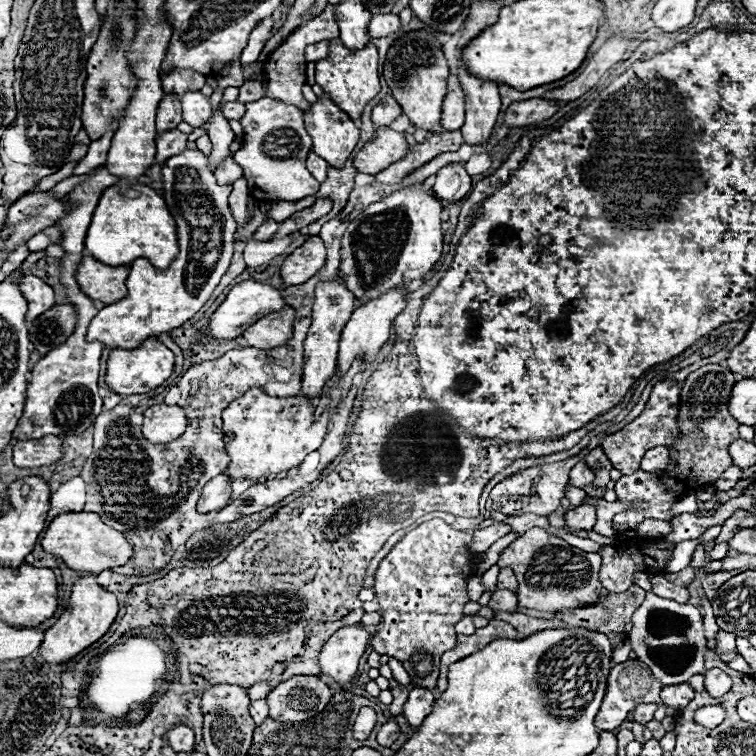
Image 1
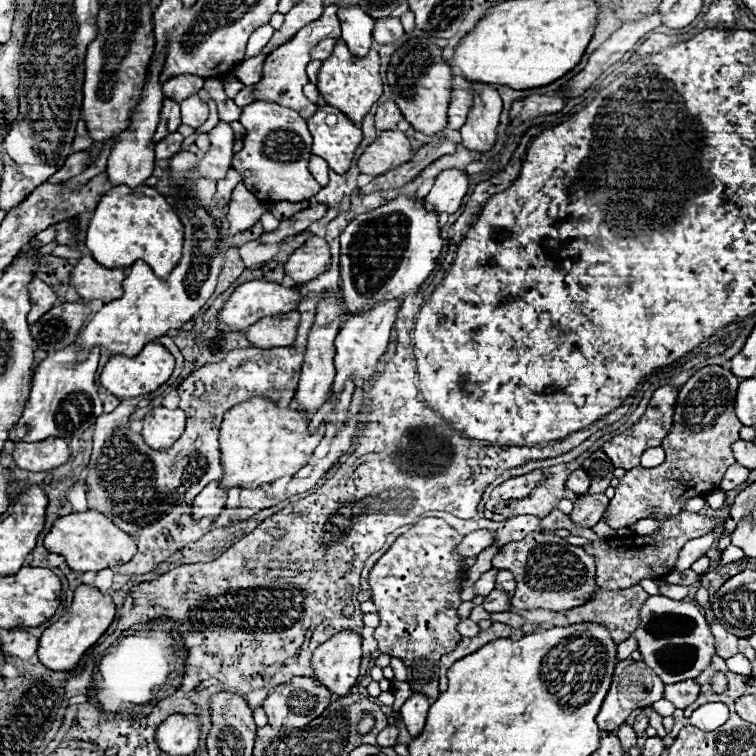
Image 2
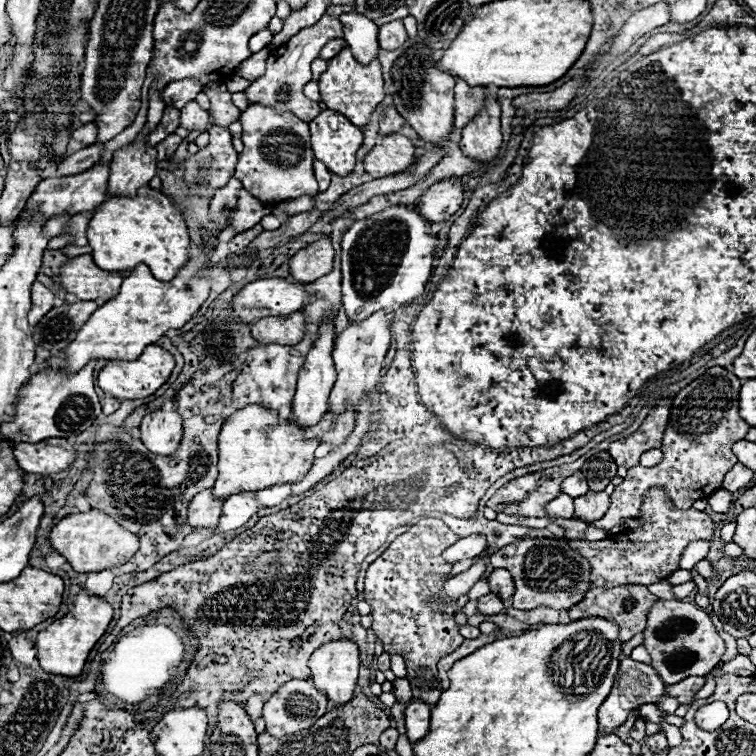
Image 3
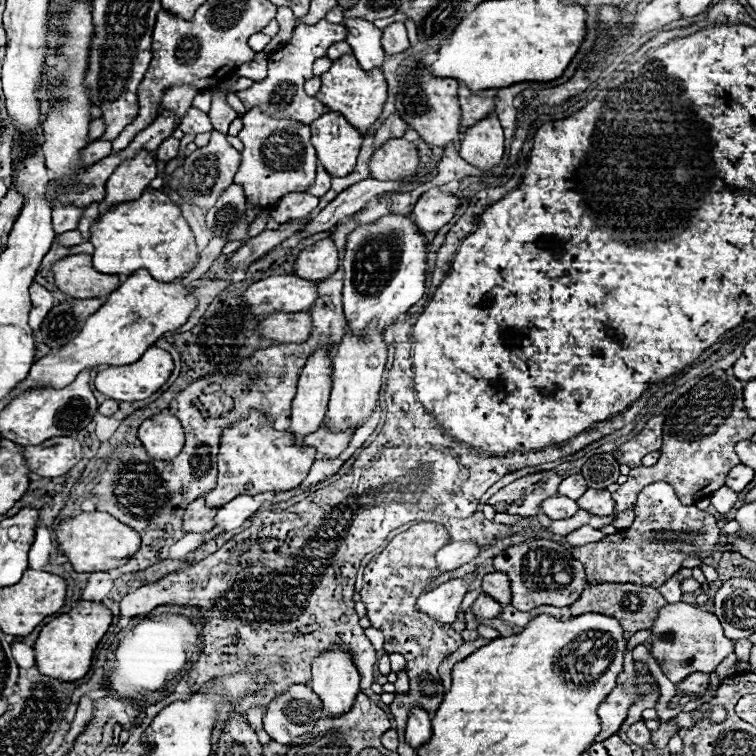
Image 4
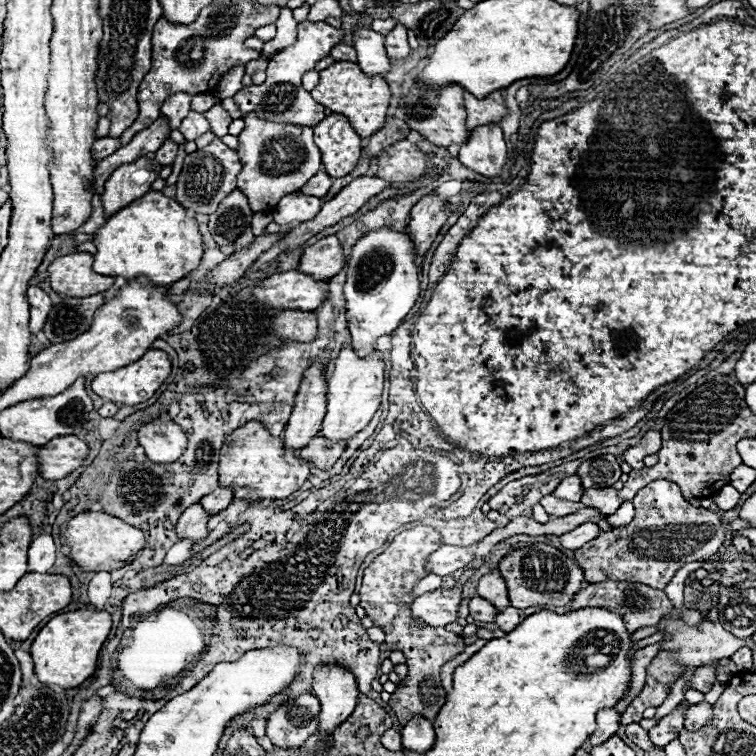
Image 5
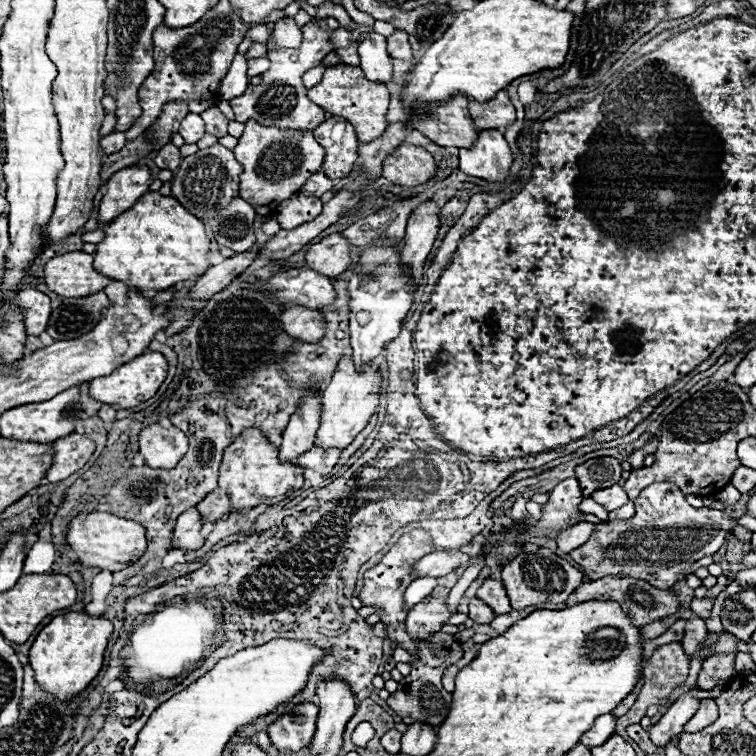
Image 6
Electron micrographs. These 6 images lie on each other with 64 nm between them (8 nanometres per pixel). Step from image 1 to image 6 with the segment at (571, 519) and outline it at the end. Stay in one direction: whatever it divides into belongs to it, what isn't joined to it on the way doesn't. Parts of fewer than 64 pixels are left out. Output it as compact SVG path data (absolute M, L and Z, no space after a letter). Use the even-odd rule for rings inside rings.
M614 484L614 488L604 488L604 492L592 492L592 498L596 502L604 504L604 508L608 508L608 512L612 512L628 502L628 494L624 492L624 488L620 484Z

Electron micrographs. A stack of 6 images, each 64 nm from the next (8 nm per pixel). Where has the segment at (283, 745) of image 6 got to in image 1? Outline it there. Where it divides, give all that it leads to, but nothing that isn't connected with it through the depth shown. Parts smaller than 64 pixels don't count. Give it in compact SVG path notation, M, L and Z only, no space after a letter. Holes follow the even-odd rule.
M294 676L280 682L266 698L270 718L278 722L304 722L324 710L332 700L330 688L318 676Z

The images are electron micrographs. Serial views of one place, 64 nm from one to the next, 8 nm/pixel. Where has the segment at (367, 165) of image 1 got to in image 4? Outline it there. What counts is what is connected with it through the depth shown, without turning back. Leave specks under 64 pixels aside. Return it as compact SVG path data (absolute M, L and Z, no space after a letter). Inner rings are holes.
M392 138L370 158L370 172L378 180L404 180L420 170L420 158L414 142Z

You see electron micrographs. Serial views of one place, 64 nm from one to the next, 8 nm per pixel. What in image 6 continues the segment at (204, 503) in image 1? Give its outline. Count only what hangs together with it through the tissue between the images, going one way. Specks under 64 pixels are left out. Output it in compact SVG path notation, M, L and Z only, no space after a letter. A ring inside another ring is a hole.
M188 508L188 512L178 516L178 522L172 532L172 548L182 548L184 552L198 550L204 544L200 530L202 530L200 514L196 512L196 508Z

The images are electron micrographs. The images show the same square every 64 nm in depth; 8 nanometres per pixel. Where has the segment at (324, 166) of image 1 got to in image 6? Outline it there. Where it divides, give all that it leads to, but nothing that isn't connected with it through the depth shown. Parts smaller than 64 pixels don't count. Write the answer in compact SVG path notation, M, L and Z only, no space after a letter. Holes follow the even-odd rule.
M316 172L316 174L310 176L310 180L300 188L300 194L320 198L320 196L326 194L332 186L334 186L334 182L332 182L324 172Z

